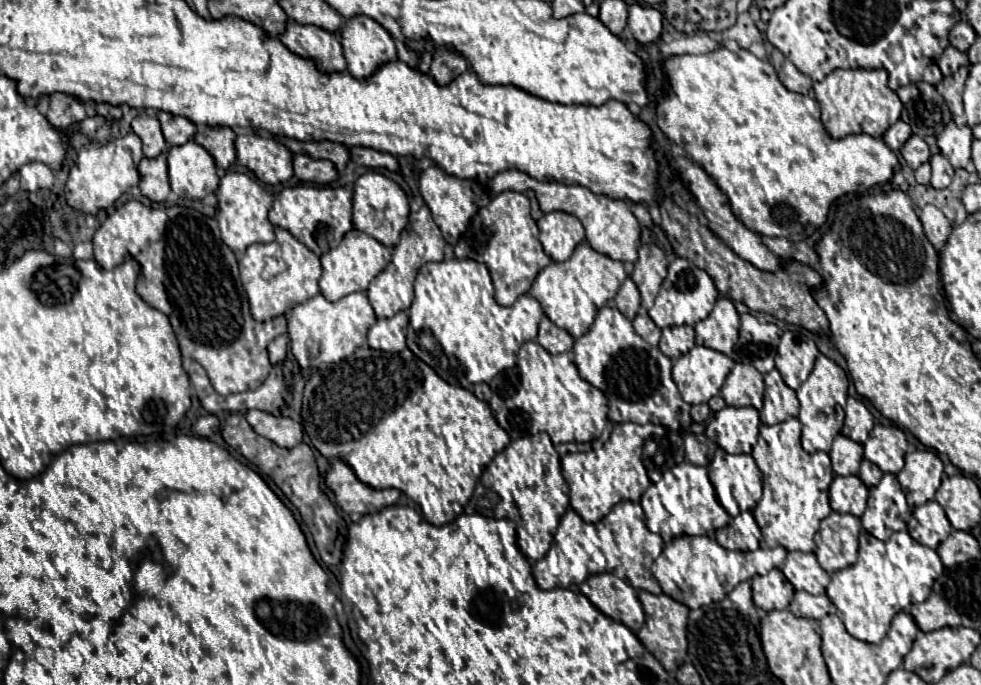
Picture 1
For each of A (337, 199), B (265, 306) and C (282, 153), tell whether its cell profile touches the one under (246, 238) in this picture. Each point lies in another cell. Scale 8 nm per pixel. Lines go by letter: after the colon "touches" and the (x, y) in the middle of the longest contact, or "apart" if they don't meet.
A: touches (268, 211)
B: touches (261, 242)
C: touches (261, 182)

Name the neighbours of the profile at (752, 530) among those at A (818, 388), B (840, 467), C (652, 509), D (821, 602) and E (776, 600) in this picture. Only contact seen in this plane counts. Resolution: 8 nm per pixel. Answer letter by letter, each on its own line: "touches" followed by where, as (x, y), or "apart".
A: apart
B: apart
C: touches (720, 527)
D: apart
E: apart

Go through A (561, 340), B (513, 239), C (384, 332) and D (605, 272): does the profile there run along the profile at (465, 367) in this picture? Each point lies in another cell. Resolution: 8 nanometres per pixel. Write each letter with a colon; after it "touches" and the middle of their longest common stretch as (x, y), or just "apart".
A: touches (538, 326)
B: touches (494, 286)
C: touches (406, 329)
D: touches (538, 302)

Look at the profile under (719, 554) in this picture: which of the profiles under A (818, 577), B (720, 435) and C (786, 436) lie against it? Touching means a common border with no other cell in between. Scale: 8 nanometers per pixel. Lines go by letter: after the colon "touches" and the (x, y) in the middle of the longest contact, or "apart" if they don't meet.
A: touches (784, 560)
B: apart
C: touches (775, 547)

